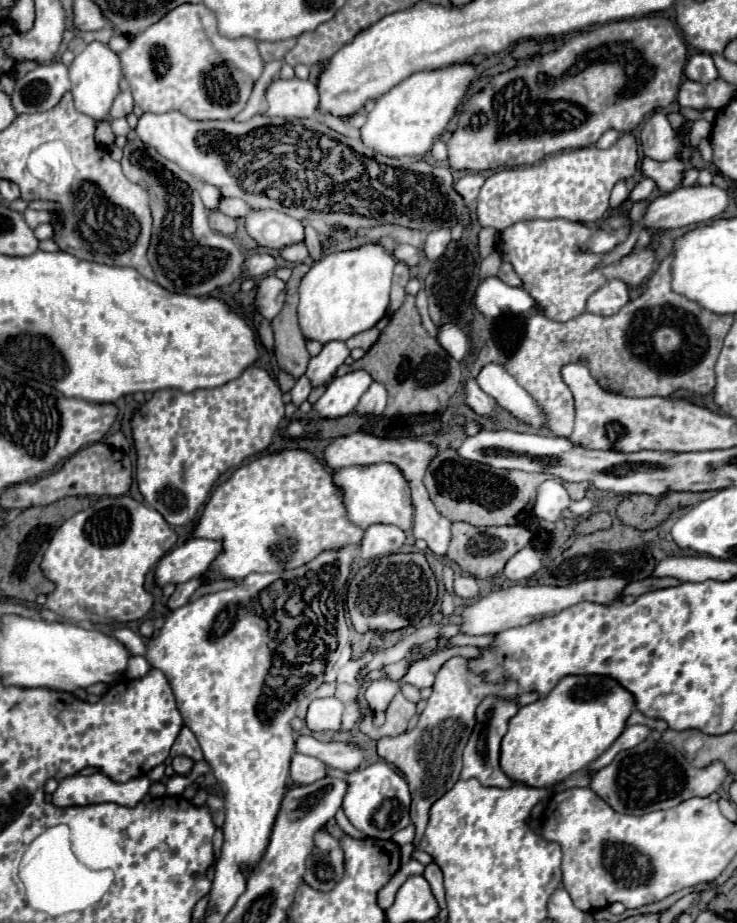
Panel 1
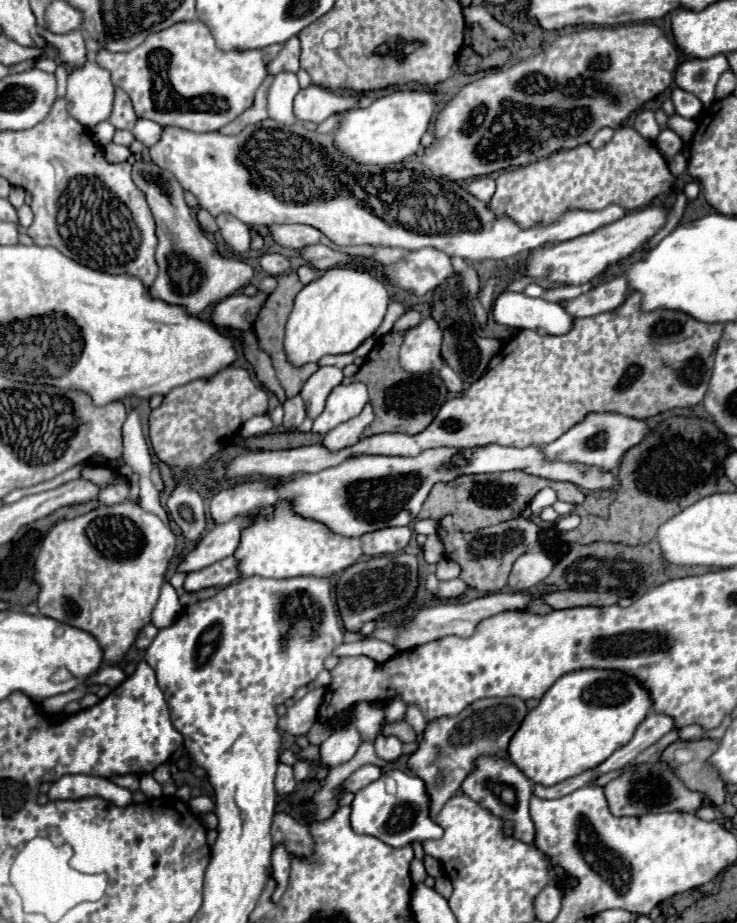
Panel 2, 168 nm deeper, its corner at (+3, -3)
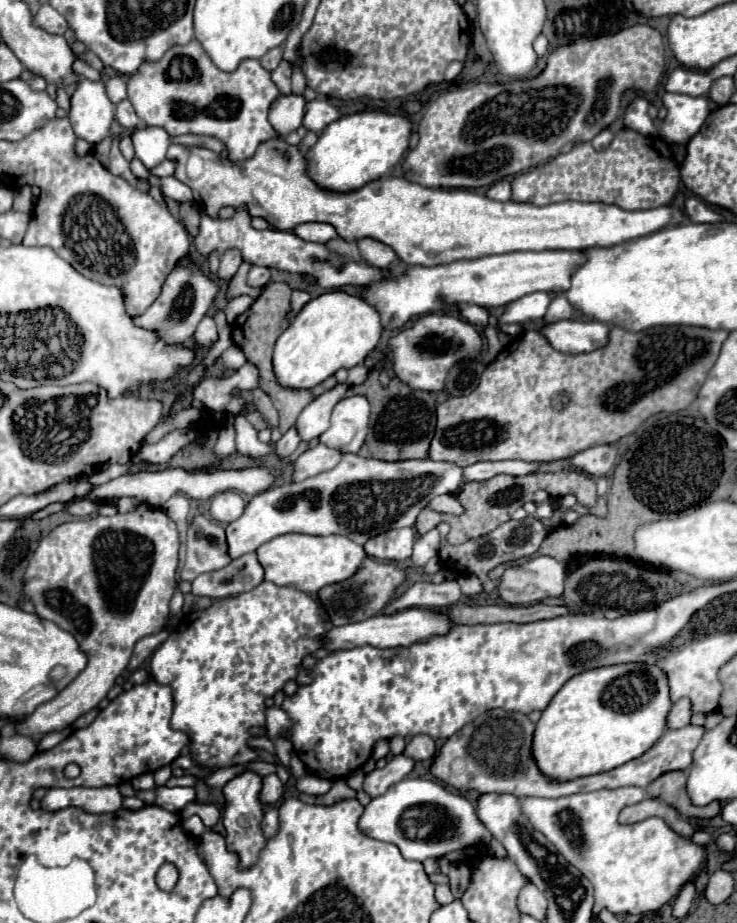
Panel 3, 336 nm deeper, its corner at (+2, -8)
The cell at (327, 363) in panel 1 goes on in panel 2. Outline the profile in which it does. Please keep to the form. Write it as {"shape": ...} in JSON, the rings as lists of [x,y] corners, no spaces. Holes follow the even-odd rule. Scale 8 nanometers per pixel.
{"shape":[[[326,365],[320,367],[314,375],[310,375],[310,379],[304,383],[300,395],[304,399],[306,405],[306,413],[316,419],[316,415],[320,415],[320,411],[324,409],[326,397],[330,395],[330,391],[340,385],[344,379],[342,369],[334,367],[334,365]]]}

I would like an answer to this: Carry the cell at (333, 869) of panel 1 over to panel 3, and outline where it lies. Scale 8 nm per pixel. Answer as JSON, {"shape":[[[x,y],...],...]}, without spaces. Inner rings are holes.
{"shape":[[[271,808],[263,816],[261,830],[263,830],[265,838],[269,838],[269,836],[275,836],[277,834],[277,828],[279,828],[279,814],[277,814],[277,808]]]}

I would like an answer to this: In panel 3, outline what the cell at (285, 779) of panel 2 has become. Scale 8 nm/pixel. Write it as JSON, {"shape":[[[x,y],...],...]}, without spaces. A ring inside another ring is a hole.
{"shape":[[[277,774],[263,776],[263,788],[259,792],[259,800],[263,804],[275,804],[283,796],[283,782],[277,778]]]}

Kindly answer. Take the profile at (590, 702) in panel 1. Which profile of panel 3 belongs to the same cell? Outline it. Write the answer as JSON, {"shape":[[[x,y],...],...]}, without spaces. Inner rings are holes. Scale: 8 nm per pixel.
{"shape":[[[629,662],[585,670],[567,680],[567,684],[553,696],[551,704],[541,712],[533,736],[533,756],[537,756],[541,772],[545,772],[545,776],[557,776],[557,780],[573,780],[577,776],[613,770],[645,754],[663,736],[671,706],[667,674],[659,666]]]}

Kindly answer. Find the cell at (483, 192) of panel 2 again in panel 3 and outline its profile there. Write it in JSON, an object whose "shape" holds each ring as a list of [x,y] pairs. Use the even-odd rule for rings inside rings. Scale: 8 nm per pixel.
{"shape":[[[499,180],[495,182],[489,190],[487,196],[491,200],[499,200],[499,202],[509,202],[511,200],[511,182],[509,180]]]}

